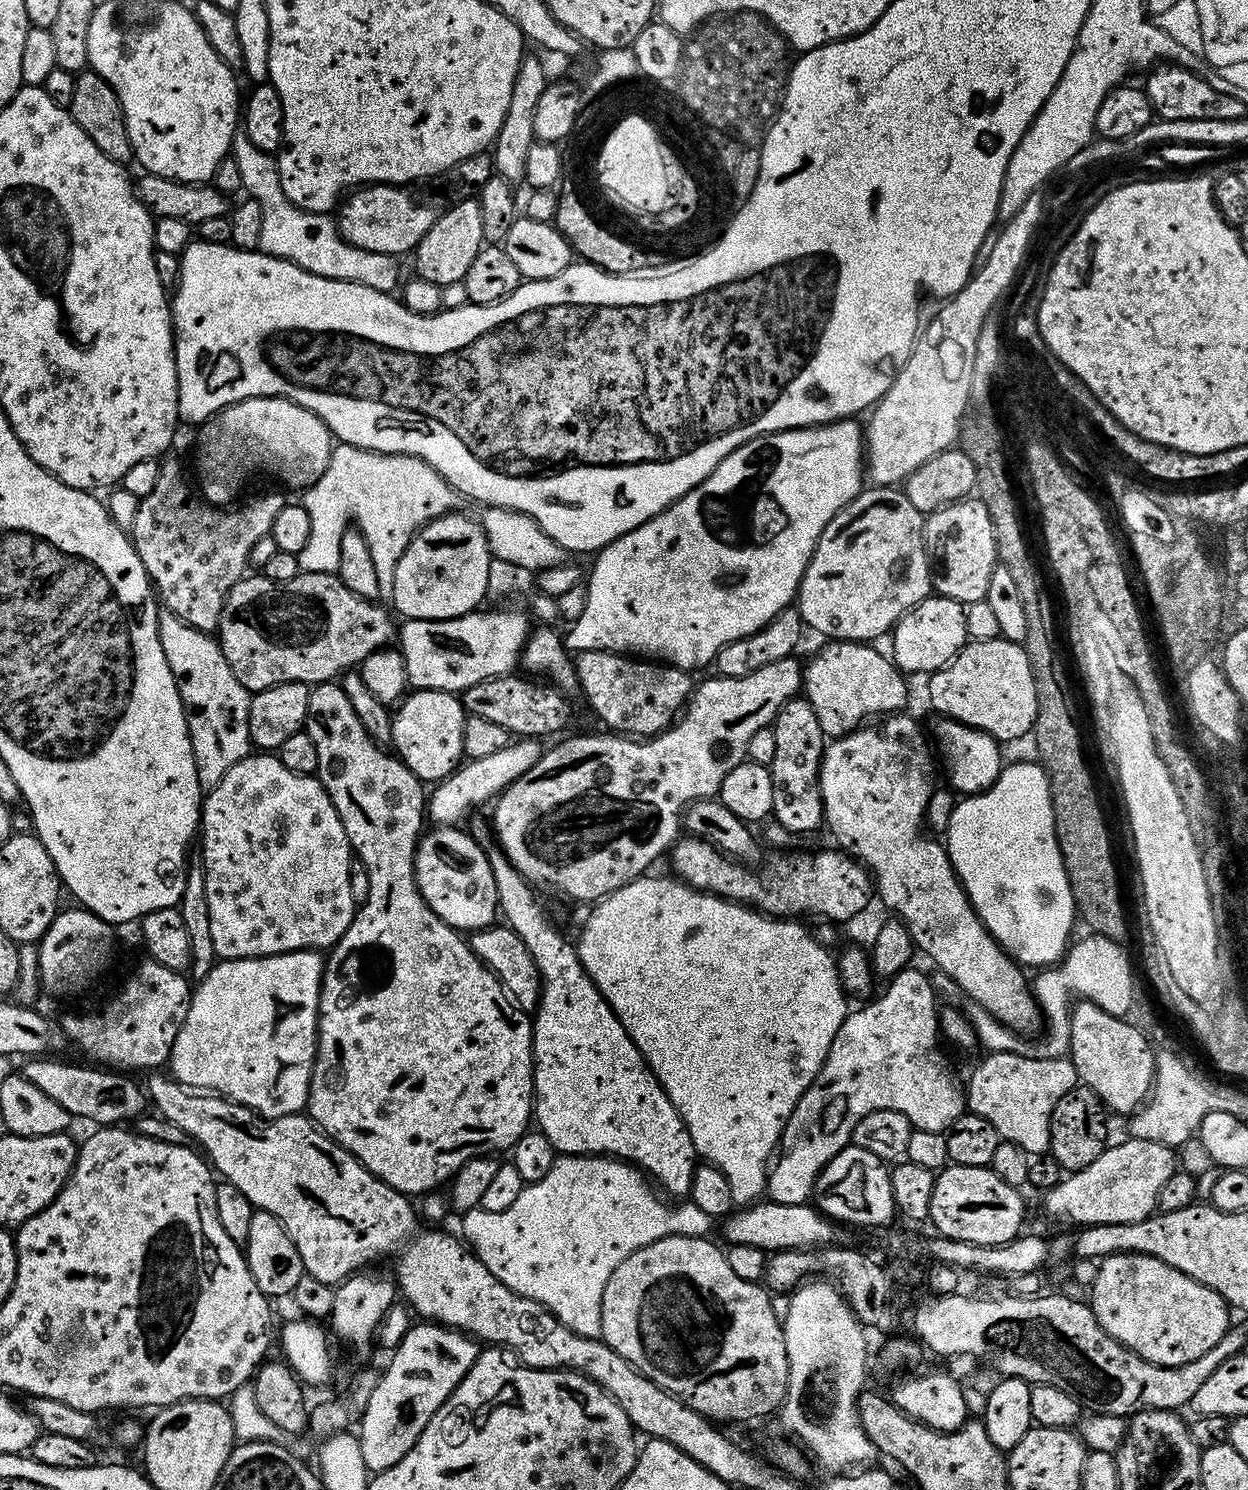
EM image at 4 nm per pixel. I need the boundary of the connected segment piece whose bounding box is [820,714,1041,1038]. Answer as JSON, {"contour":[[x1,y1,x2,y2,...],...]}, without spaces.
{"contour":[[885,715,879,722,861,726,846,736,833,739,825,747,820,757,820,797,824,807,824,824,840,843,837,845,859,860,874,877,875,895,892,911,889,913,895,914,903,922,913,945,919,951,921,948,972,999,975,1007,984,1008,999,1024,1012,1032,1019,1032,1021,1037,1031,1037,1031,1032,1040,1028,1041,1005,1030,984,1028,988,1025,969,996,943,972,909,972,903,968,901,968,895,960,885,956,871,952,869,949,849,945,845,943,848,936,841,939,839,925,832,924,811,934,787,934,752,919,722,912,716,904,715]]}

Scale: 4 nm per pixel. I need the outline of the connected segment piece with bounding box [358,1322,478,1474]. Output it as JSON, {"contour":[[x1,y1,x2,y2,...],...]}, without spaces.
{"contour":[[416,1322,409,1327,389,1355,388,1369,381,1371,381,1381,358,1420,362,1462,366,1462,369,1473,384,1472,411,1450,426,1430,426,1422,462,1382,477,1355,477,1341,463,1332,431,1322]]}

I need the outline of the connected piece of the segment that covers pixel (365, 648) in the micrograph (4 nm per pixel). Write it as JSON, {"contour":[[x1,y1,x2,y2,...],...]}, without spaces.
{"contour":[[301,571,289,581,272,581,263,574,248,574,228,592,220,615,218,643,226,662,230,662,230,670,234,670,234,678,253,694,284,683,327,684,355,669,379,648,393,643,398,628,395,623,392,625,393,613,387,610,376,600,354,594,335,572]]}

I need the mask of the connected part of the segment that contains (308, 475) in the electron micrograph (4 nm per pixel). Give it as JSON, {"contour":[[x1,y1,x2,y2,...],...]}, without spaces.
{"contour":[[255,396,254,398,246,398,242,402,234,402,230,406,226,406,216,415,211,416,203,424,199,425,198,432,200,437,196,440,196,468,200,471,200,488,205,500,210,504,217,506,228,506,237,499,236,495,240,492,240,487,244,484,244,472,269,472,272,476,277,476,284,484,289,484,292,488,300,488,299,490,307,490,311,484,318,478,322,478,322,474,328,468,328,463,332,457,334,447,334,437,332,431,324,425,322,418,318,418,318,414,314,414,310,410,306,410,302,406,298,406,294,402,290,402,281,396]]}

